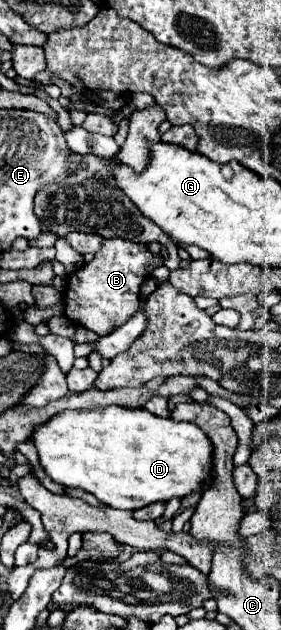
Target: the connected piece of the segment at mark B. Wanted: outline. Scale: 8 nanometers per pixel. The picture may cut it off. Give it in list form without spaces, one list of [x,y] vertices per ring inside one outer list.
[[[122,238],[104,240],[102,250],[84,264],[80,270],[66,278],[64,290],[64,316],[76,324],[82,324],[98,336],[110,334],[110,330],[122,326],[140,302],[140,286],[150,278],[152,270],[164,262],[162,254],[154,254],[146,244],[136,244]]]

